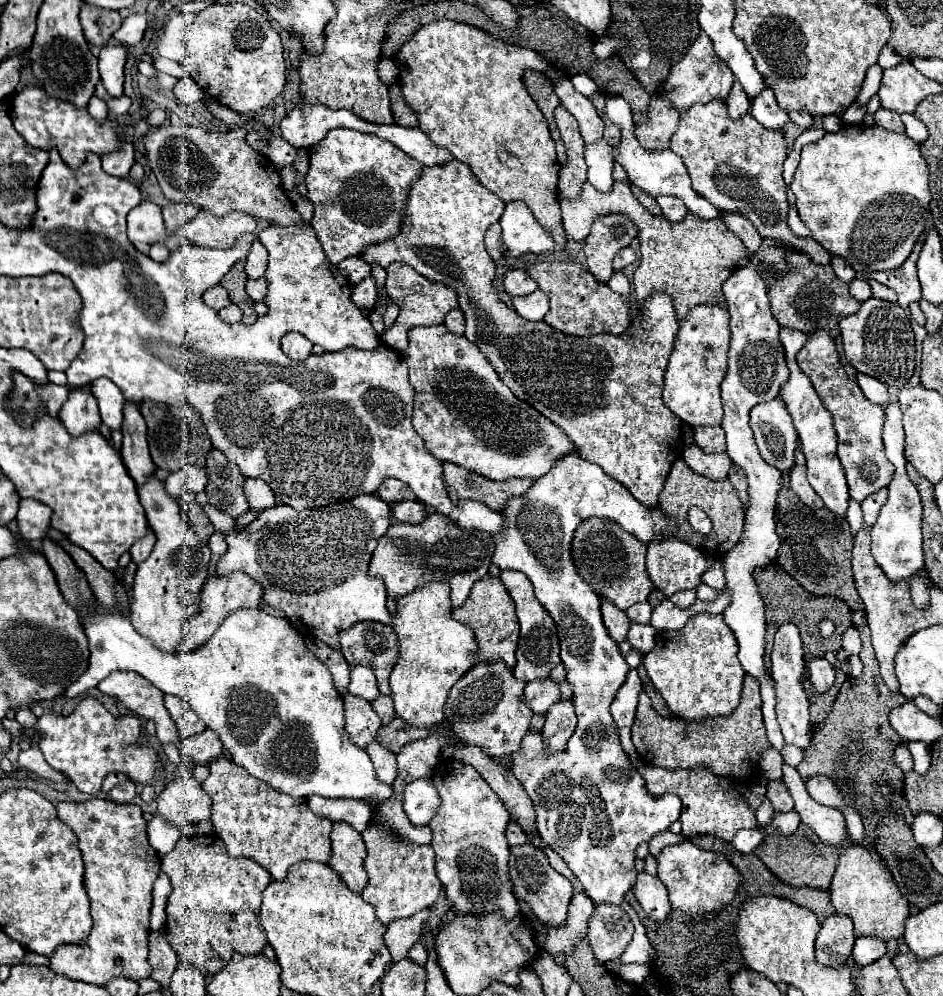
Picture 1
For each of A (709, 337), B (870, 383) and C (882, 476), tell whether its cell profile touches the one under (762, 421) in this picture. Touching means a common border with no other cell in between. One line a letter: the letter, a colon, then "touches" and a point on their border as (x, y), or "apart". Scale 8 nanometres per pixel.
A: apart
B: apart
C: apart

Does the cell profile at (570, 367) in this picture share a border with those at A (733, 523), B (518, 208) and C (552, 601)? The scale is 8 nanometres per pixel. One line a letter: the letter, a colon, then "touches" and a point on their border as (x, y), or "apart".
A: touches (665, 480)
B: touches (503, 212)
C: touches (616, 480)

